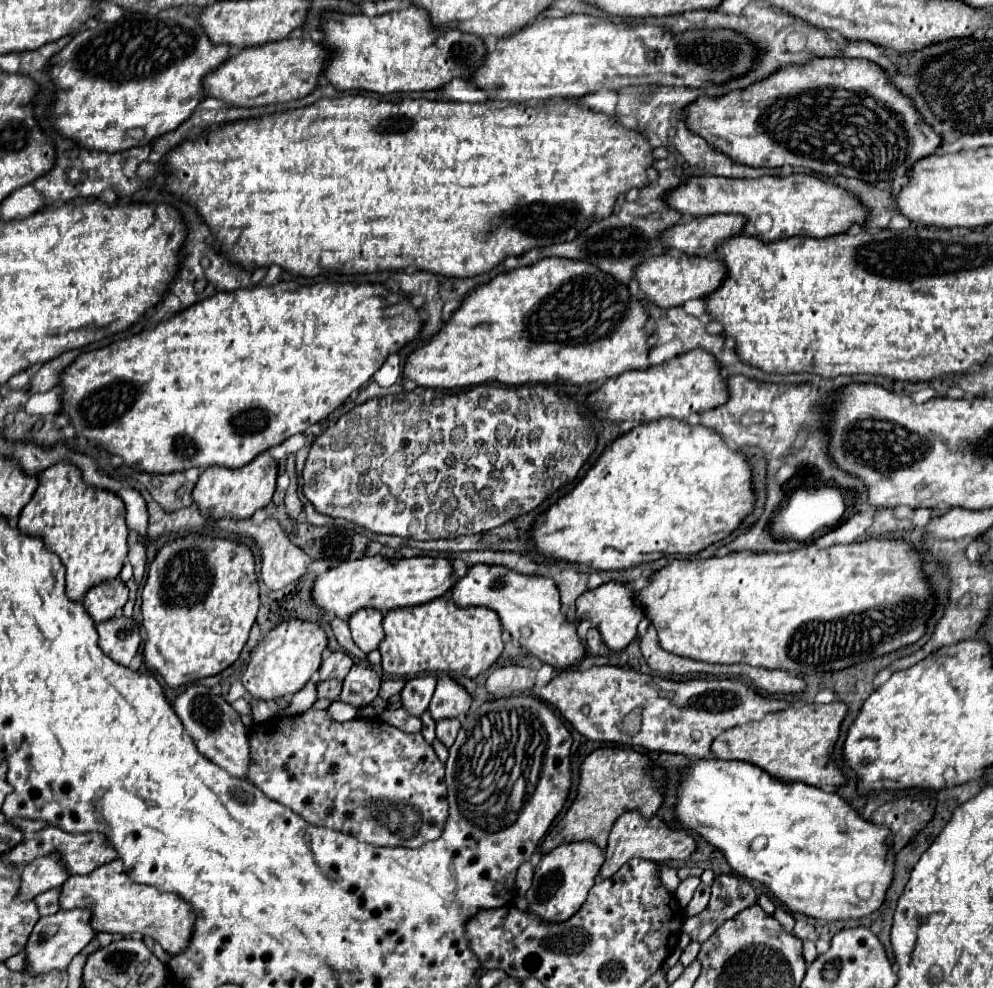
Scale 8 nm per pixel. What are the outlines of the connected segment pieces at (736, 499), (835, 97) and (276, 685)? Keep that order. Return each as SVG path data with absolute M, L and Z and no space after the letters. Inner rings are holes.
M659 419L655 423L637 425L607 445L571 493L559 497L559 501L543 511L543 519L533 523L529 537L545 559L603 571L627 569L671 553L699 553L707 545L725 539L753 509L753 503L751 469L739 451L731 451L709 427L687 425L677 419Z
M813 57L803 65L783 65L745 89L721 97L703 95L687 105L683 113L693 133L699 133L713 149L727 153L741 165L807 167L815 173L857 177L867 183L905 177L917 159L931 155L941 145L941 137L921 121L909 97L887 81L879 65L867 59ZM889 115L893 115L893 123L885 121Z
M299 619L285 621L277 625L273 631L269 631L267 637L257 645L249 665L241 675L241 681L255 701L289 699L291 695L301 691L305 683L311 679L311 675L319 669L321 653L325 647L327 637L319 625Z

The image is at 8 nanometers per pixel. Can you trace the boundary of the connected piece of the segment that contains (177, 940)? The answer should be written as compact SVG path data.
M119 859L101 865L95 873L69 875L59 889L59 909L87 909L91 913L91 925L97 933L119 933L129 937L131 933L143 933L153 937L167 953L179 953L185 949L195 915L189 905L175 893L163 893L155 885L139 885L123 873Z

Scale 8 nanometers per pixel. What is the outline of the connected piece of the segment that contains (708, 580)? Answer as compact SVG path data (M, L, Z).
M867 539L861 543L851 545L833 545L829 549L819 549L815 545L801 547L789 553L753 553L753 551L739 551L729 553L725 557L709 557L709 559L673 559L663 569L655 571L649 579L649 585L635 593L635 603L647 613L647 619L657 629L659 645L675 655L691 657L705 663L747 663L753 667L767 667L767 669L789 669L795 673L817 673L817 671L839 671L851 667L855 663L891 653L903 645L915 643L925 633L925 621L935 607L935 597L931 595L929 585L921 573L921 561L917 553L905 541L897 539Z

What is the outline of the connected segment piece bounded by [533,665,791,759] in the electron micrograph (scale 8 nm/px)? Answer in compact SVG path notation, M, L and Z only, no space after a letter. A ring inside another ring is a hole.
M611 665L591 667L589 671L561 671L545 687L533 687L533 693L557 709L583 737L591 741L681 753L689 759L711 757L711 741L725 729L757 721L769 711L791 705L763 699L753 689L733 679L671 681ZM631 709L641 709L641 727L633 735L623 729L623 719Z

